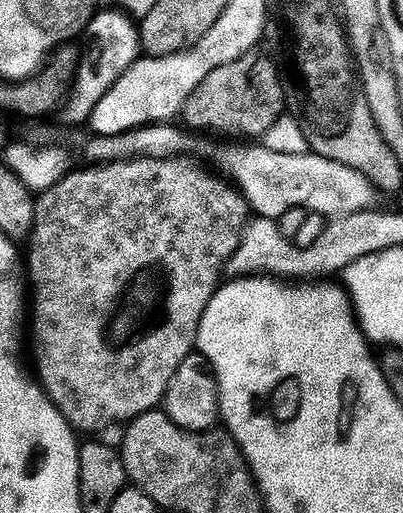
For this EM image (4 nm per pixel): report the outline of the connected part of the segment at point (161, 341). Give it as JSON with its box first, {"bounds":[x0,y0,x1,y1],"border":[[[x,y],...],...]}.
{"bounds":[24,155,248,434],"border":[[[135,155],[122,160],[90,163],[87,169],[74,167],[59,181],[52,183],[52,187],[41,190],[34,198],[34,226],[28,238],[30,250],[24,253],[24,269],[28,274],[28,305],[34,308],[30,325],[28,321],[28,341],[34,344],[32,369],[50,402],[58,408],[60,415],[64,415],[70,428],[79,434],[101,434],[98,432],[109,425],[121,426],[144,411],[161,406],[176,367],[180,367],[182,360],[195,348],[204,307],[218,288],[218,276],[223,276],[226,260],[236,251],[248,224],[248,206],[241,192],[229,180],[221,176],[213,177],[208,170],[193,165],[188,158],[186,155]]]}

